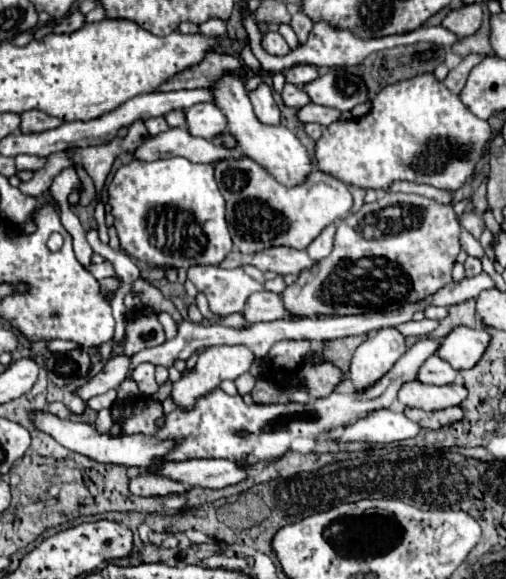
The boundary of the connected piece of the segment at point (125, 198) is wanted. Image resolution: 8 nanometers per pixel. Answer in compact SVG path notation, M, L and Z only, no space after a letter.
M168 158L154 162L132 160L130 164L124 164L116 170L108 186L108 204L112 206L114 226L118 230L122 250L140 262L148 262L152 266L174 262L178 268L190 268L196 264L216 266L232 250L232 238L224 218L224 198L214 182L212 164L194 164L186 158Z

